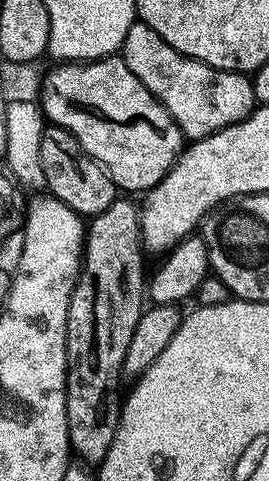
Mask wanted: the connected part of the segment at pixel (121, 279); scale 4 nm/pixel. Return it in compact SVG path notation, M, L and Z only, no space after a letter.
M118 197L107 209L101 211L88 223L85 248L81 263L81 275L77 287L73 289L69 305L69 323L65 356L65 415L69 429L69 449L74 455L100 460L113 442L119 421L119 398L117 402L117 381L123 378L123 367L135 324L143 309L141 301L147 298L147 278L145 266L141 263L143 246L140 241L139 206L136 201L128 202L128 197Z

